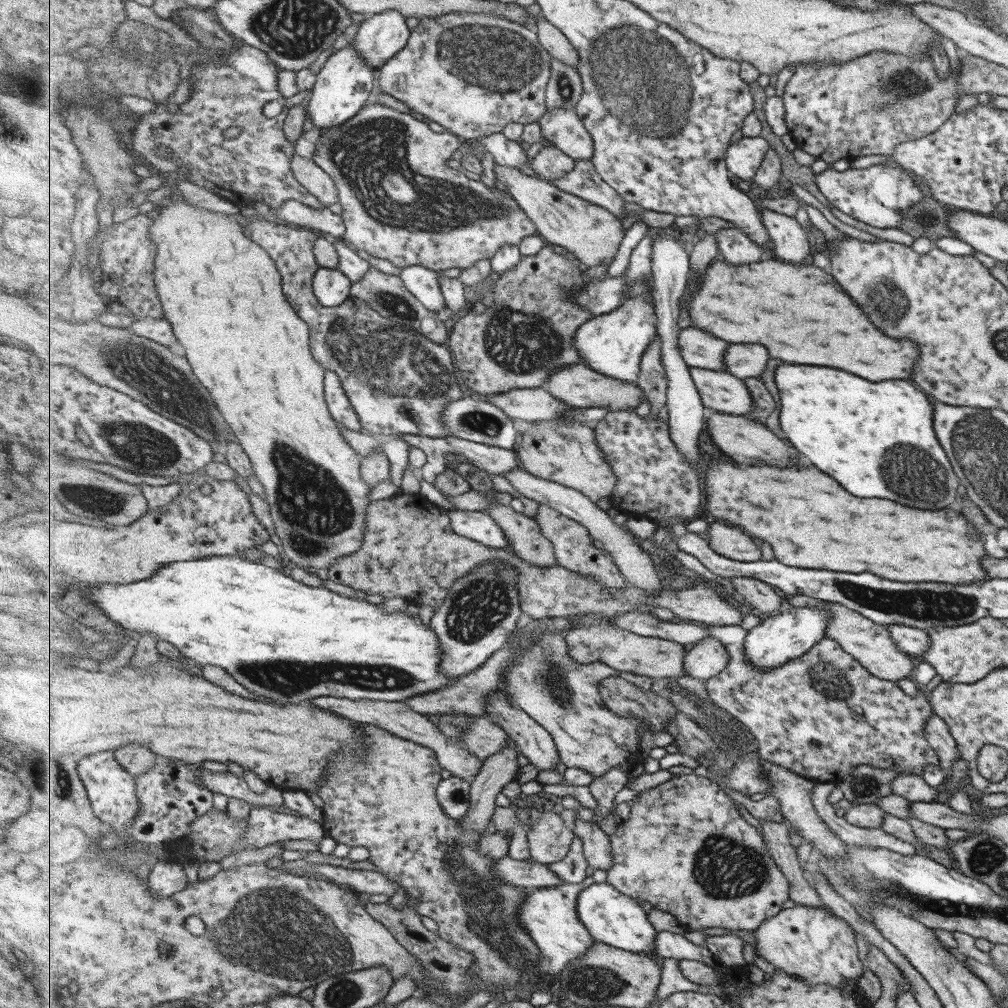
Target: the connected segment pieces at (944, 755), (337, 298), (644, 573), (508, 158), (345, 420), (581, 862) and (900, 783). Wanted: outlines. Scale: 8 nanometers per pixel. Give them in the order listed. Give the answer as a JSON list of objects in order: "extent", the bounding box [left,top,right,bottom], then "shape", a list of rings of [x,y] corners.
[{"extent":[923,714,958,773],"shape":[[[931,714],[924,723],[923,736],[928,745],[935,751],[939,767],[947,773],[958,754],[954,738],[949,734],[947,726],[938,716]]]},{"extent":[314,268,352,307],"shape":[[[323,268],[315,273],[314,293],[326,307],[340,307],[351,299],[352,280],[338,268]]]},{"extent":[502,468,666,592],"shape":[[[523,468],[521,470],[509,471],[502,476],[505,477],[521,495],[531,500],[536,500],[541,505],[551,505],[563,515],[578,521],[579,524],[583,524],[594,540],[602,542],[603,550],[607,550],[607,552],[613,556],[613,560],[620,568],[622,574],[627,578],[629,586],[633,585],[635,588],[641,588],[641,590],[647,590],[647,592],[659,592],[659,590],[663,590],[666,587],[666,578],[659,575],[655,564],[653,564],[653,558],[641,548],[639,540],[636,539],[624,525],[615,523],[605,510],[601,510],[601,508],[599,508],[593,500],[583,494],[583,492],[558,484],[557,482],[534,476]]]},{"extent":[476,133,529,168],"shape":[[[503,133],[484,136],[476,141],[480,150],[490,152],[495,165],[511,166],[520,168],[529,162],[527,146],[522,141],[509,140]]]},{"extent":[325,369,363,430],"shape":[[[326,369],[325,389],[326,401],[334,419],[351,430],[363,430],[361,419],[343,388],[340,376],[331,369]]]},{"extent":[548,837,591,884],"shape":[[[576,837],[567,856],[561,862],[548,864],[548,867],[569,884],[585,882],[590,874],[591,866],[584,853],[583,839]]]},{"extent":[889,773,939,802],"shape":[[[899,773],[889,783],[890,794],[901,796],[909,802],[935,802],[934,798],[939,791],[938,787],[931,787],[920,776],[910,773]]]}]

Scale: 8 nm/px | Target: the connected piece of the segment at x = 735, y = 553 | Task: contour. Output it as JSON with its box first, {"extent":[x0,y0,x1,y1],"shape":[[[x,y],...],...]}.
{"extent":[708,522,763,562],"shape":[[[719,522],[710,524],[710,526],[711,530],[708,530],[710,546],[721,556],[739,562],[763,560],[763,554],[751,536],[743,534],[737,528],[729,528],[725,524],[719,524]]]}

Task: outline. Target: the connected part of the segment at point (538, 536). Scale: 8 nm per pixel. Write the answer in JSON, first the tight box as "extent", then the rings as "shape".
{"extent":[487,503,558,567],"shape":[[[491,503],[487,513],[506,532],[514,551],[531,564],[540,567],[554,567],[558,564],[554,544],[541,530],[535,519],[515,512],[511,506]]]}

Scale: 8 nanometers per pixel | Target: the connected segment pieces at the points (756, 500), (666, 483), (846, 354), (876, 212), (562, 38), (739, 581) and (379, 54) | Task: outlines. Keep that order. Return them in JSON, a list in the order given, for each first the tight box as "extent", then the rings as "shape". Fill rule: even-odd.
[{"extent":[706,458,991,584],"shape":[[[712,458],[707,468],[706,473],[706,494],[707,494],[707,506],[709,513],[713,518],[723,519],[723,521],[733,522],[737,526],[743,526],[749,534],[769,542],[777,554],[777,560],[787,564],[787,566],[795,566],[795,568],[811,568],[819,569],[822,571],[833,572],[848,572],[848,573],[860,573],[860,572],[872,572],[875,576],[879,576],[884,580],[891,580],[895,582],[939,582],[939,584],[975,584],[975,582],[985,582],[985,580],[991,580],[988,578],[988,574],[981,568],[980,560],[985,555],[984,547],[981,546],[981,540],[971,532],[971,526],[963,520],[963,516],[959,516],[959,512],[953,512],[953,510],[935,510],[935,512],[923,512],[923,510],[915,510],[915,508],[905,508],[901,504],[895,504],[891,500],[863,500],[863,498],[857,498],[857,496],[851,496],[849,492],[845,492],[833,478],[825,476],[823,472],[819,472],[817,468],[813,466],[807,466],[807,468],[775,468],[773,466],[763,466],[759,468],[756,465],[749,465],[746,468],[741,468],[736,464],[727,462],[725,458]]]},{"extent":[594,409,703,522],"shape":[[[633,409],[610,411],[594,428],[599,447],[603,449],[619,484],[609,500],[630,518],[646,518],[653,522],[667,521],[677,516],[694,519],[703,502],[701,480],[697,471],[679,452],[668,421],[639,416]]]},{"extent":[683,255,915,382],"shape":[[[770,255],[759,262],[733,266],[725,260],[718,260],[707,268],[699,286],[687,288],[683,304],[689,302],[689,314],[695,328],[703,328],[731,344],[763,344],[769,348],[771,358],[781,358],[789,364],[825,364],[831,368],[843,368],[845,372],[855,372],[855,376],[875,382],[905,380],[911,374],[915,360],[915,344],[909,340],[885,338],[867,322],[861,310],[837,284],[838,281],[826,269],[820,269],[810,261],[796,265]]]},{"extent":[814,164,923,228],"shape":[[[881,164],[866,168],[829,167],[814,174],[814,181],[819,192],[833,207],[875,228],[898,228],[900,211],[906,211],[907,207],[920,203],[923,198],[907,172]]]},{"extent":[536,14,579,70],"shape":[[[541,14],[536,18],[536,22],[538,22],[536,32],[541,45],[552,54],[553,58],[562,60],[565,64],[570,64],[578,70],[579,52],[568,37]]]},{"extent":[731,577,784,614],"shape":[[[733,577],[731,578],[734,589],[740,593],[751,607],[762,612],[773,614],[784,606],[784,598],[777,594],[777,590],[771,584],[755,577]]]},{"extent":[353,10,411,70],"shape":[[[391,10],[367,17],[359,26],[353,46],[369,66],[378,70],[407,47],[411,34],[407,17]]]}]

